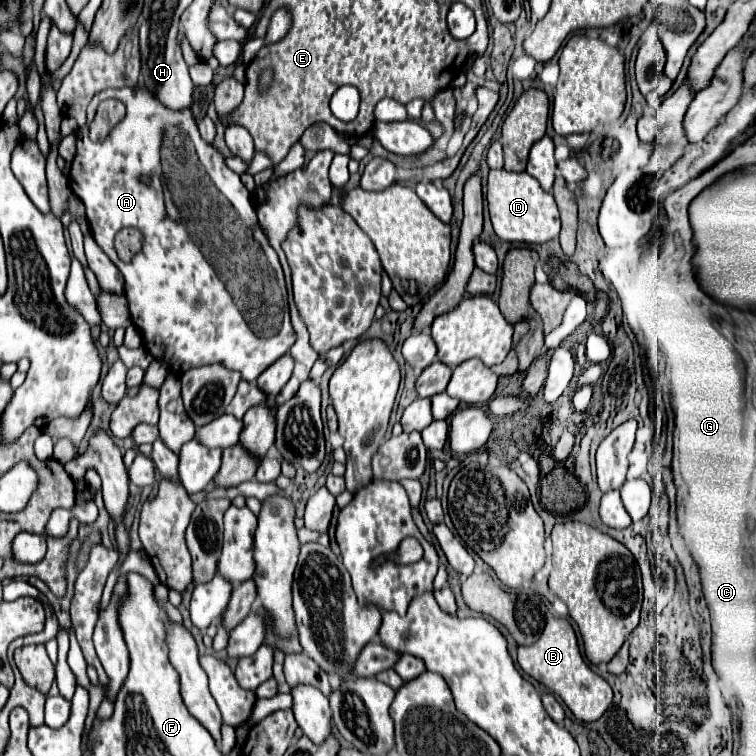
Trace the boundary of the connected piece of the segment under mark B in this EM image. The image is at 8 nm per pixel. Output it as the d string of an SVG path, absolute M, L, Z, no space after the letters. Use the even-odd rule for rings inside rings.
M564 618L546 620L542 636L532 646L518 646L518 664L528 676L544 684L550 692L558 694L564 700L564 704L572 710L572 714L582 722L598 720L612 702L610 684L586 666L578 650L576 634L570 622Z

